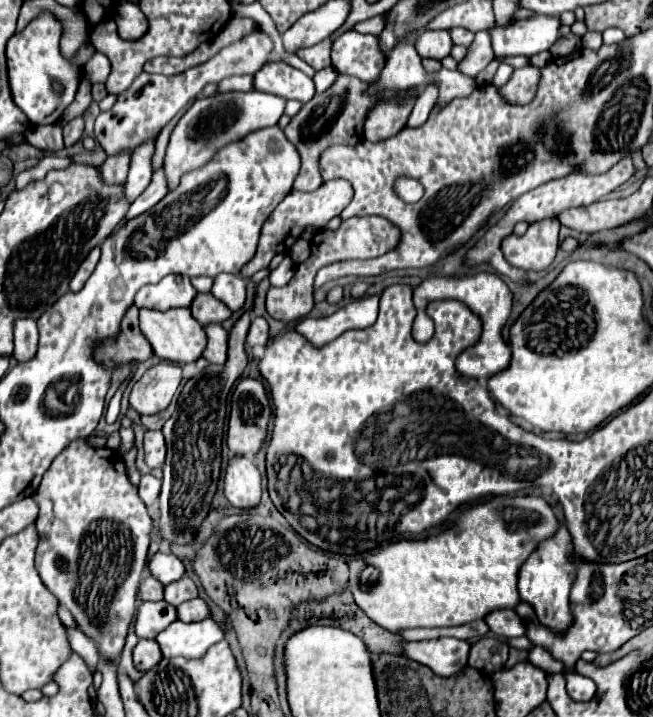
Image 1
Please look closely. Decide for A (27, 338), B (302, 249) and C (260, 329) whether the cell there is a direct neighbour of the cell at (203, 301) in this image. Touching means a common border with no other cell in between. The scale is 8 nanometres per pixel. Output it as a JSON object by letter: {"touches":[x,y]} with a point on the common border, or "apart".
{"A":"apart","B":"apart","C":"apart"}

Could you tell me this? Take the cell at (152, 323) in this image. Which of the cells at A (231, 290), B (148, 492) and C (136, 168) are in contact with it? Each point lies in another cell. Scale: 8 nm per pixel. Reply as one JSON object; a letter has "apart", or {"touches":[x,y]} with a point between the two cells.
{"A":"apart","B":"apart","C":"apart"}

